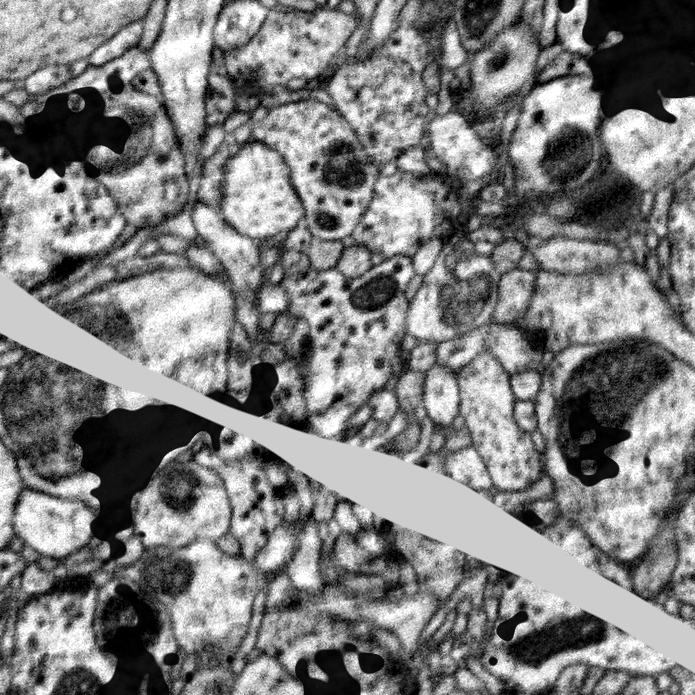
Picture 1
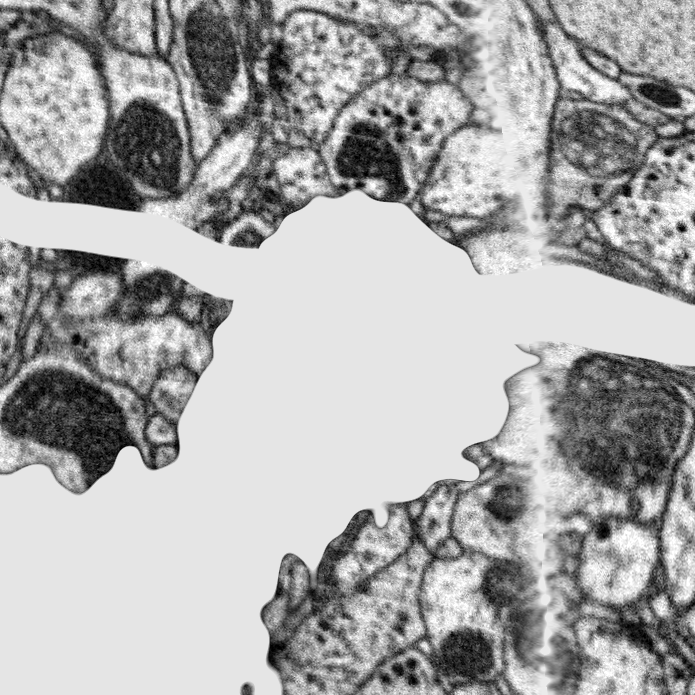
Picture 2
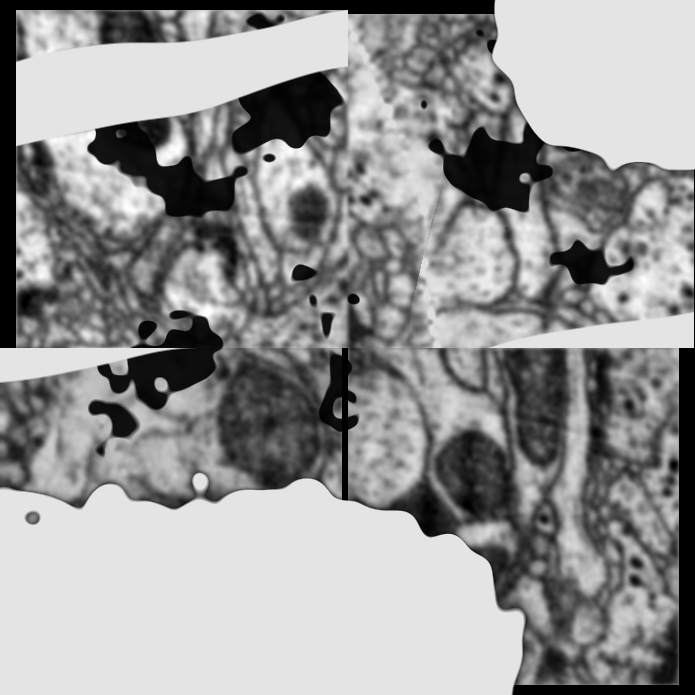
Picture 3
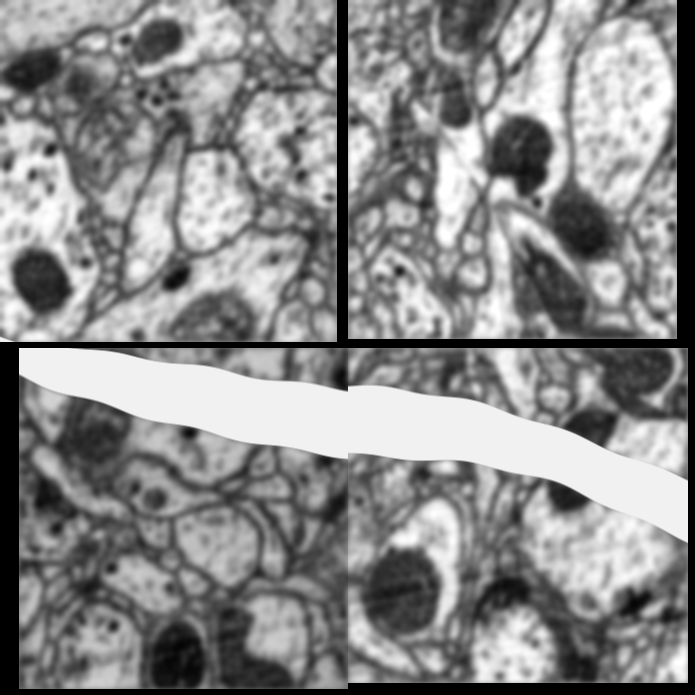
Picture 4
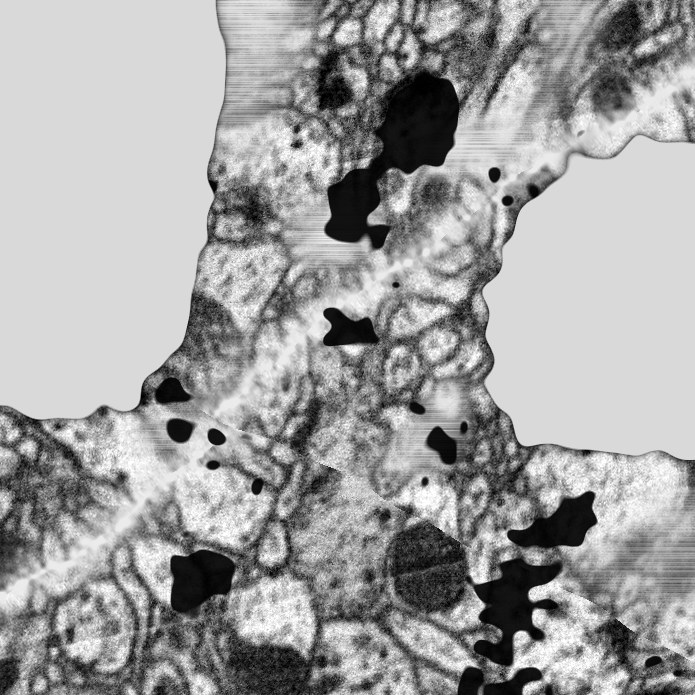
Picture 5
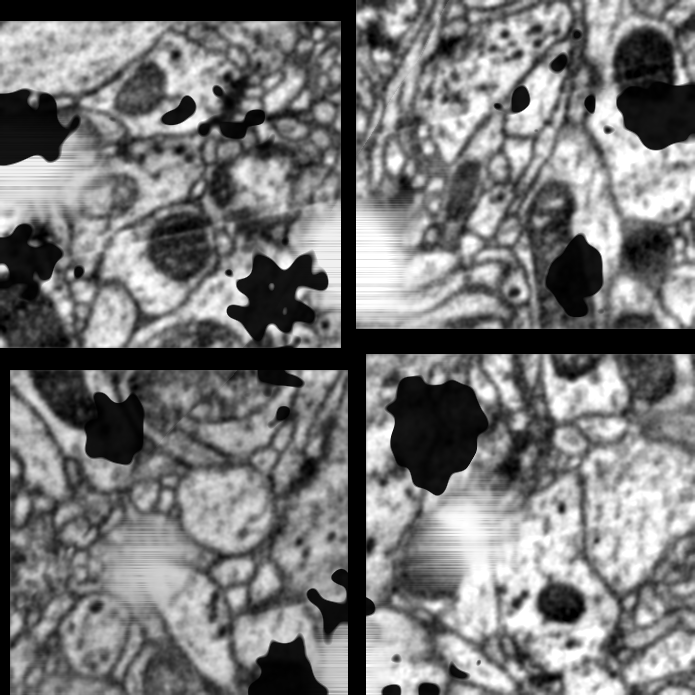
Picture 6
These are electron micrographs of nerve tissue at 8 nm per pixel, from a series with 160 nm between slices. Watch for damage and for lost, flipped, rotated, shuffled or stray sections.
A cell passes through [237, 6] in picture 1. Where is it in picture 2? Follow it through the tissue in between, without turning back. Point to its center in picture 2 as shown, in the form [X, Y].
[459, 7]

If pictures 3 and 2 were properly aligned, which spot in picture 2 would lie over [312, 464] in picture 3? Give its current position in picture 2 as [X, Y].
[662, 446]

